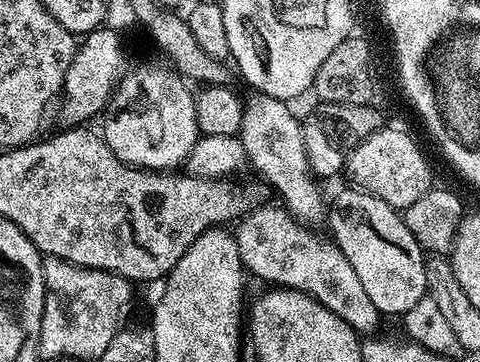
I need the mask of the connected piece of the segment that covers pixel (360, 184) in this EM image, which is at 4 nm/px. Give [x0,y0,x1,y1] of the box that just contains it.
[344,127,432,211]

